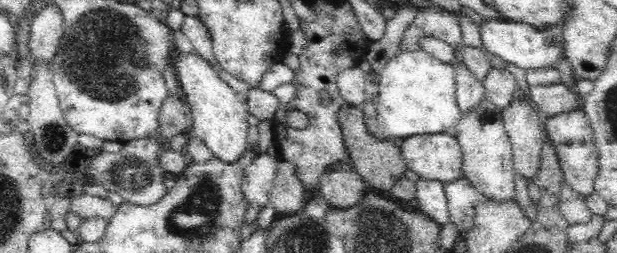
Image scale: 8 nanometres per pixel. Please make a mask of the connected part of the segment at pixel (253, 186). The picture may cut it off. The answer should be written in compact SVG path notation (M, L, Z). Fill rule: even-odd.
M263 152L255 156L252 164L246 169L242 188L251 204L256 204L261 209L269 204L268 193L274 186L278 163L279 159Z

